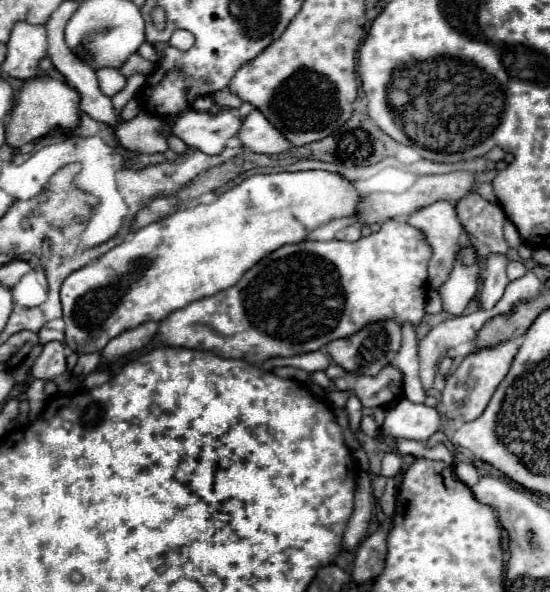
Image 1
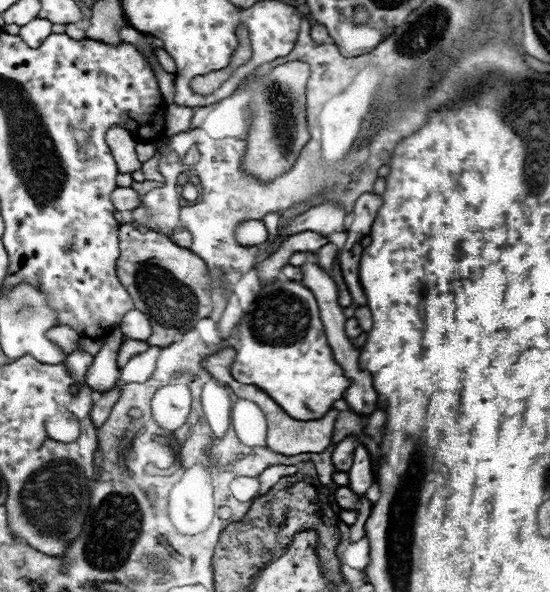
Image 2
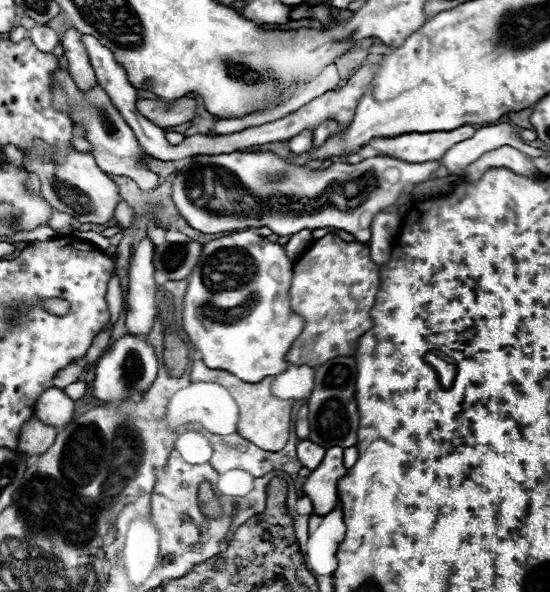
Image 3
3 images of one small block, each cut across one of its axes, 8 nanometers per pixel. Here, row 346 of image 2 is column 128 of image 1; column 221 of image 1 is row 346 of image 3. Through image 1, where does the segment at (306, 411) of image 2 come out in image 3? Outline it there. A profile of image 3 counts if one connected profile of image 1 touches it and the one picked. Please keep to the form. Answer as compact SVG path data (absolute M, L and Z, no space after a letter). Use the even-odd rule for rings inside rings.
M250 230L232 232L232 234L228 234L228 236L210 240L210 242L206 242L206 244L202 246L202 254L200 254L200 258L198 258L198 264L194 266L192 274L188 276L188 290L186 290L186 296L184 296L184 298L186 298L186 302L194 304L194 308L196 308L196 318L202 322L202 326L204 326L206 332L208 332L208 334L202 338L200 346L196 346L196 348L200 348L202 360L204 360L204 364L206 364L210 370L226 370L226 372L238 376L240 380L254 384L254 382L260 382L260 380L266 378L266 376L282 374L282 372L288 368L286 354L288 354L288 350L290 350L294 338L298 338L298 334L302 334L302 326L304 326L304 320L302 320L298 314L294 314L294 312L292 312L292 306L290 306L290 294L288 294L288 292L290 292L292 274L294 274L294 262L286 256L284 246L280 246L280 244L276 244L276 242L270 242L268 238L262 238L262 236L258 236L258 234L250 232Z

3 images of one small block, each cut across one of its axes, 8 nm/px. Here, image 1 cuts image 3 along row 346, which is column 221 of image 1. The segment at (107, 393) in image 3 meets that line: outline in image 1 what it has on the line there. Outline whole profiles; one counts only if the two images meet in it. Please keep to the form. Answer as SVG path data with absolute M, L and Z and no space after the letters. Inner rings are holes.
M224 108L216 114L184 110L182 116L176 118L172 134L182 138L188 146L216 156L226 148L226 142L230 138L238 136L242 122L242 116L230 108Z

